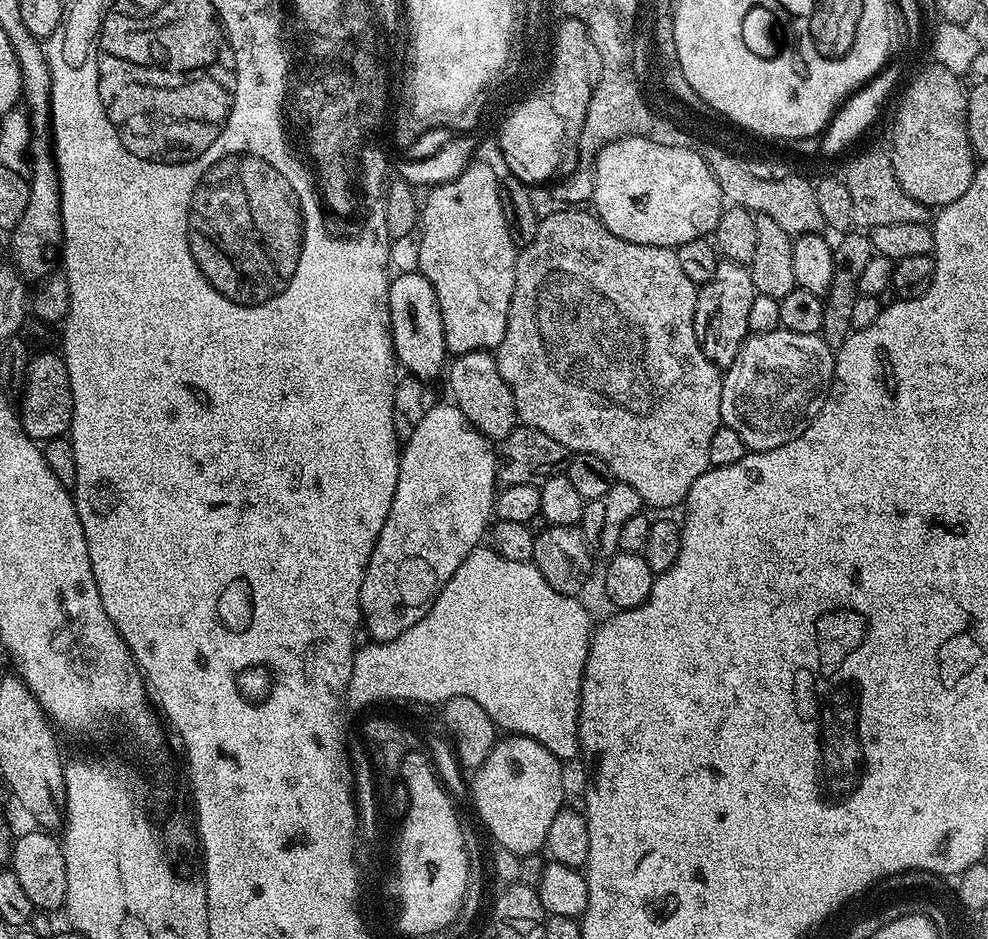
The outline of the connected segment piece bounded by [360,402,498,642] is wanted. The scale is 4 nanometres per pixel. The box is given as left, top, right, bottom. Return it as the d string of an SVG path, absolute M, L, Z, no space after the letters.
M445 402L445 404L436 404L433 408L432 405L425 407L422 422L418 422L418 426L414 426L414 434L410 434L410 438L403 441L400 454L400 469L398 470L398 486L394 490L394 502L390 506L390 514L382 526L382 534L378 534L374 554L370 554L370 562L364 567L362 594L360 595L360 614L363 631L365 633L368 631L372 635L369 637L373 641L393 640L398 638L398 634L406 634L406 630L410 630L410 626L414 626L414 622L418 622L427 614L430 606L438 598L438 594L446 586L446 582L450 582L450 578L458 570L458 566L462 566L465 558L476 548L481 547L482 541L489 531L490 521L493 519L496 507L496 494L498 491L496 478L497 455L498 452L493 441L479 432L470 422L470 418L466 418L466 414L462 414L462 410L456 407L455 404Z

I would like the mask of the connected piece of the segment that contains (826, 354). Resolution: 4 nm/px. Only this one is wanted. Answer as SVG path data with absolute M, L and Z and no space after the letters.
M778 327L773 332L758 332L749 335L738 350L734 362L723 373L722 406L720 423L734 430L742 438L745 449L754 452L769 452L806 430L806 426L822 410L828 392L832 389L832 375L836 369L833 349L828 347L823 336L817 334L794 334L790 330Z

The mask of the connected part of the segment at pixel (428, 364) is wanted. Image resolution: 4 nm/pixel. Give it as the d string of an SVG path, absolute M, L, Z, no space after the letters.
M401 272L391 277L388 285L388 309L392 327L392 348L396 352L396 362L405 368L409 377L421 382L429 382L446 368L444 327L438 298L434 286L419 272Z

